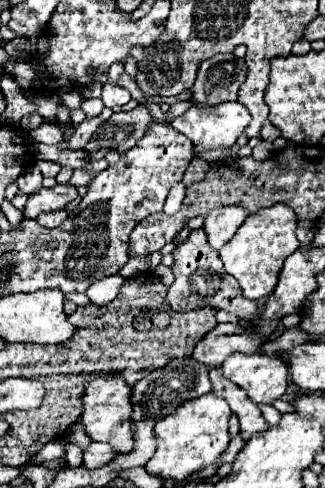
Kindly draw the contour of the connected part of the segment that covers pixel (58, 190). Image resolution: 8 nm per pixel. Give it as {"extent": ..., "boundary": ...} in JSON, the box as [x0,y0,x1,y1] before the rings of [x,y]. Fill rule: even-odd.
{"extent":[22,186,78,218],"boundary":[[[54,186],[54,188],[40,188],[38,192],[28,196],[28,202],[22,210],[24,218],[38,218],[40,212],[52,212],[64,208],[68,202],[72,202],[78,196],[74,186]]]}

